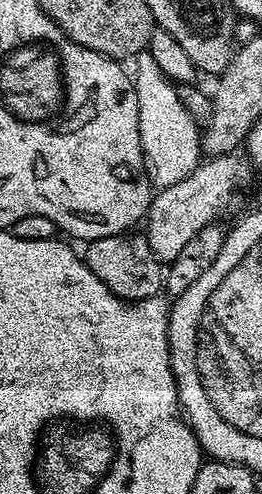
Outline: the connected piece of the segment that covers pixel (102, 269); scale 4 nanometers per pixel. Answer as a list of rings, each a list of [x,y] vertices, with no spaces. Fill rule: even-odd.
[[[132,233],[130,236],[114,234],[104,238],[92,238],[86,243],[87,251],[84,249],[81,254],[83,261],[93,272],[93,276],[97,276],[97,280],[101,280],[101,284],[105,284],[105,288],[109,288],[109,292],[113,292],[119,298],[124,298],[126,302],[140,302],[146,298],[156,297],[160,293],[159,289],[165,286],[164,263],[159,261],[158,256],[153,252],[153,248],[149,248],[147,239],[142,233],[134,234]]]

